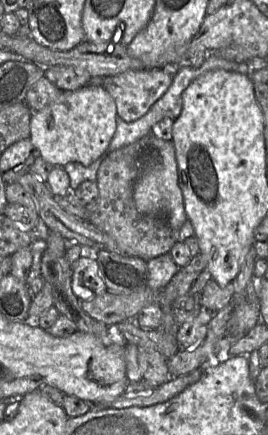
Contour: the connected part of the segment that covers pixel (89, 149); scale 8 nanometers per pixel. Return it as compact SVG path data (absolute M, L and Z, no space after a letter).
M90 83L80 89L64 91L51 105L32 111L30 141L37 155L53 166L70 162L89 166L108 149L117 127L116 104L102 86Z

